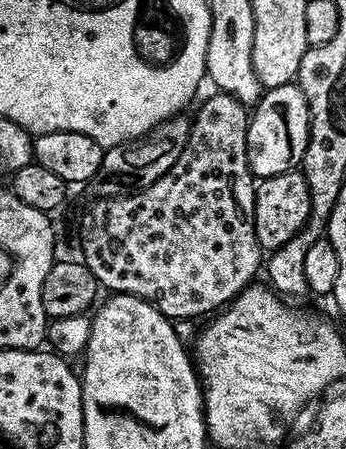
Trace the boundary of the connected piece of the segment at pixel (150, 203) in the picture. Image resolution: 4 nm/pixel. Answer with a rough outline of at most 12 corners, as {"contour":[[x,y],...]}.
{"contour":[[213,95],[145,190],[81,218],[84,264],[170,320],[263,266],[250,111]]}

